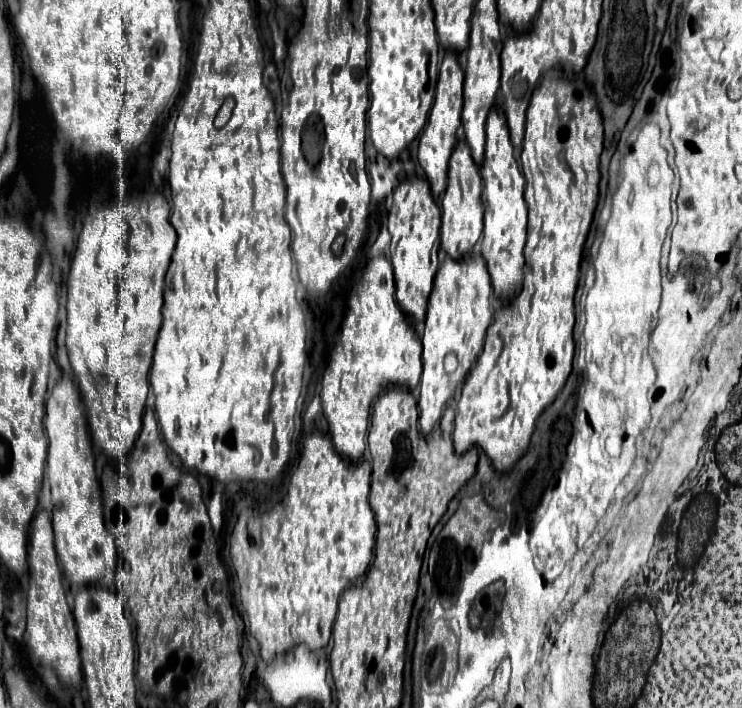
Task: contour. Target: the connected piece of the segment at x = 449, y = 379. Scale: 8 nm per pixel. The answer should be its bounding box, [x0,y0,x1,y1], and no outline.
[419,255,493,435]

